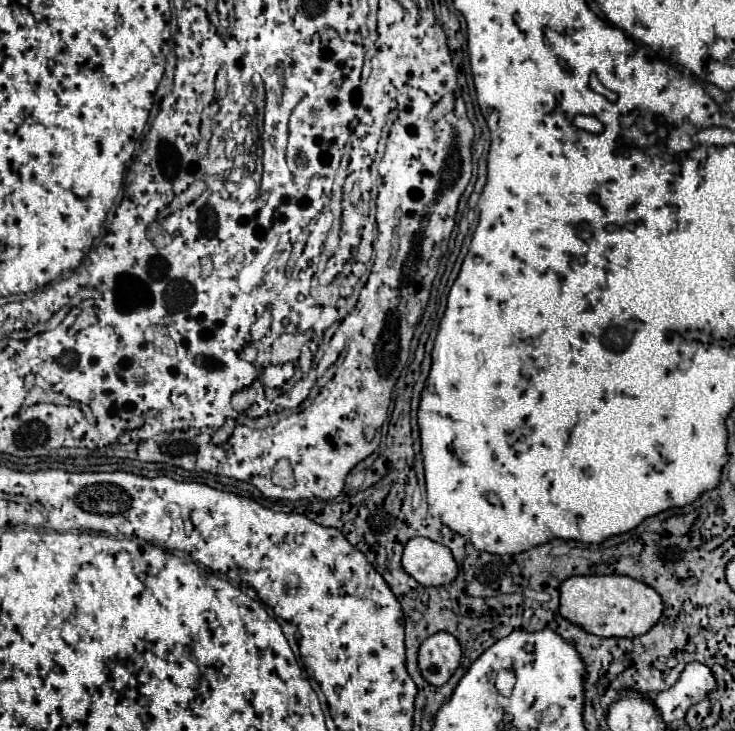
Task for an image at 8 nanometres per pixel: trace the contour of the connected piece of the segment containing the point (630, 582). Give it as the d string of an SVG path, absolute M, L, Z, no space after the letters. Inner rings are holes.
M621 575L569 577L559 587L559 613L569 623L597 637L637 637L647 633L661 617L661 597L645 583Z

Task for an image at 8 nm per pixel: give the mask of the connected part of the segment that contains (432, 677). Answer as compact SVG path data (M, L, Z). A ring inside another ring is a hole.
M439 631L425 639L419 647L419 669L429 685L445 685L461 661L461 647L457 639Z

